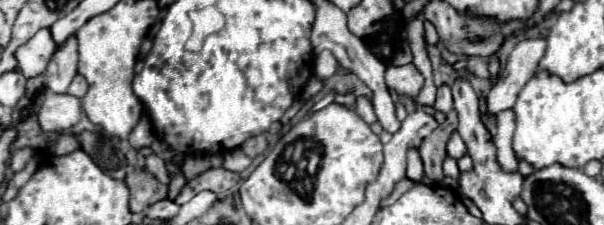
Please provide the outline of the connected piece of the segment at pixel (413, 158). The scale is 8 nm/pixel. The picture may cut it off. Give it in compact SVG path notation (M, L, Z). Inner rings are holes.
M410 149L407 154L407 179L411 179L413 183L417 183L423 177L423 164L417 149Z

